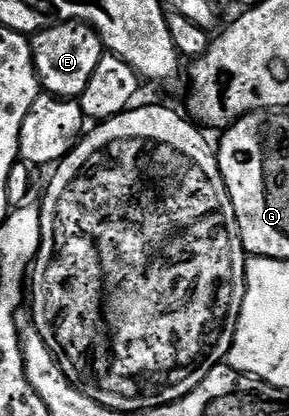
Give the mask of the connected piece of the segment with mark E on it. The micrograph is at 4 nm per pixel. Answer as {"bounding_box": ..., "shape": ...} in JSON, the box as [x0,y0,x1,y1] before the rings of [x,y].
{"bounding_box":[30,21,104,99],"shape":[[[60,21],[57,25],[41,29],[30,37],[30,46],[39,86],[51,97],[67,99],[81,97],[104,52],[100,35],[93,25],[87,25],[85,21]]]}

